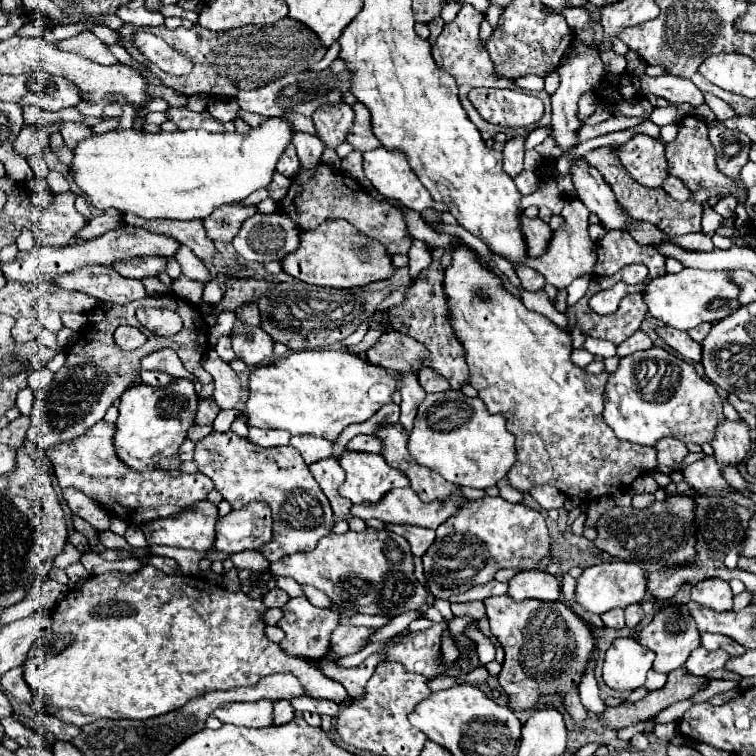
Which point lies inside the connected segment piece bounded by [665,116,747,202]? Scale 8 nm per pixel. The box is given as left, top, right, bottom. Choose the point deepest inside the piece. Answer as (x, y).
(690, 157)

